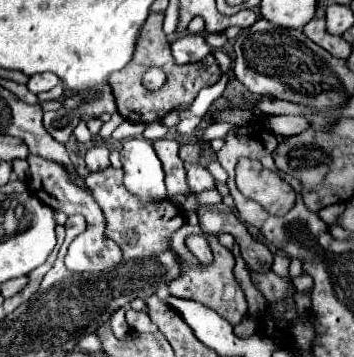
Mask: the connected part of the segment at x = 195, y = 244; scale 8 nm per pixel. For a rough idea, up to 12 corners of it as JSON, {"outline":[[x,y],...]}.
{"outline":[[189,236],[189,250],[209,262],[209,244],[203,236]]}

